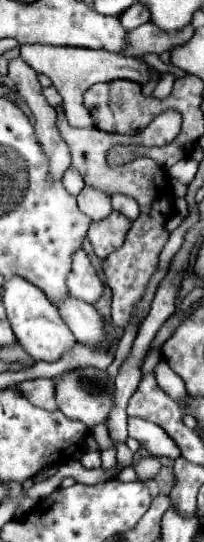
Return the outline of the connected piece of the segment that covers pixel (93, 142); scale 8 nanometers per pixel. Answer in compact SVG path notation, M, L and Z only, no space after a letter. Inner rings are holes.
M58 113L58 129L70 147L72 165L82 173L88 185L100 187L108 195L112 193L130 195L140 203L140 217L132 223L132 229L124 245L102 261L106 285L112 289L112 323L120 329L126 329L130 325L130 319L138 311L136 303L142 301L152 275L158 271L160 253L168 241L166 223L174 213L174 189L169 183L168 173L154 159L138 157L128 165L110 167L106 163L106 151L112 147L112 133L100 131L96 127L90 129L70 127L64 113Z

